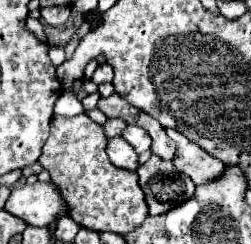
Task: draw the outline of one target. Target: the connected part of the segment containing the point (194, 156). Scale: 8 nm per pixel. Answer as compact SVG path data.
M167 129L167 135L177 143L177 154L173 164L180 172L190 177L195 185L211 183L223 175L225 165L219 159L205 153L199 145L191 143L175 129Z

